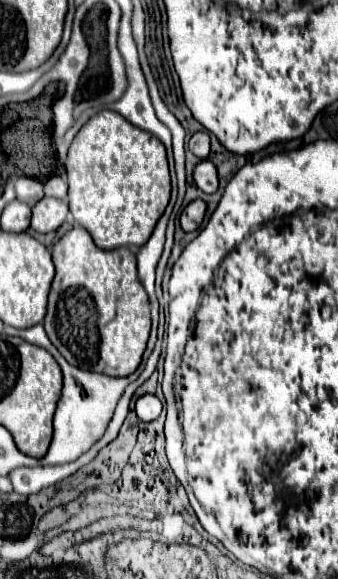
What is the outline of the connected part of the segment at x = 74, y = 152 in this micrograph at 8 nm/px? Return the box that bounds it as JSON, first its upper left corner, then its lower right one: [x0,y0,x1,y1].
[65,110,171,250]

